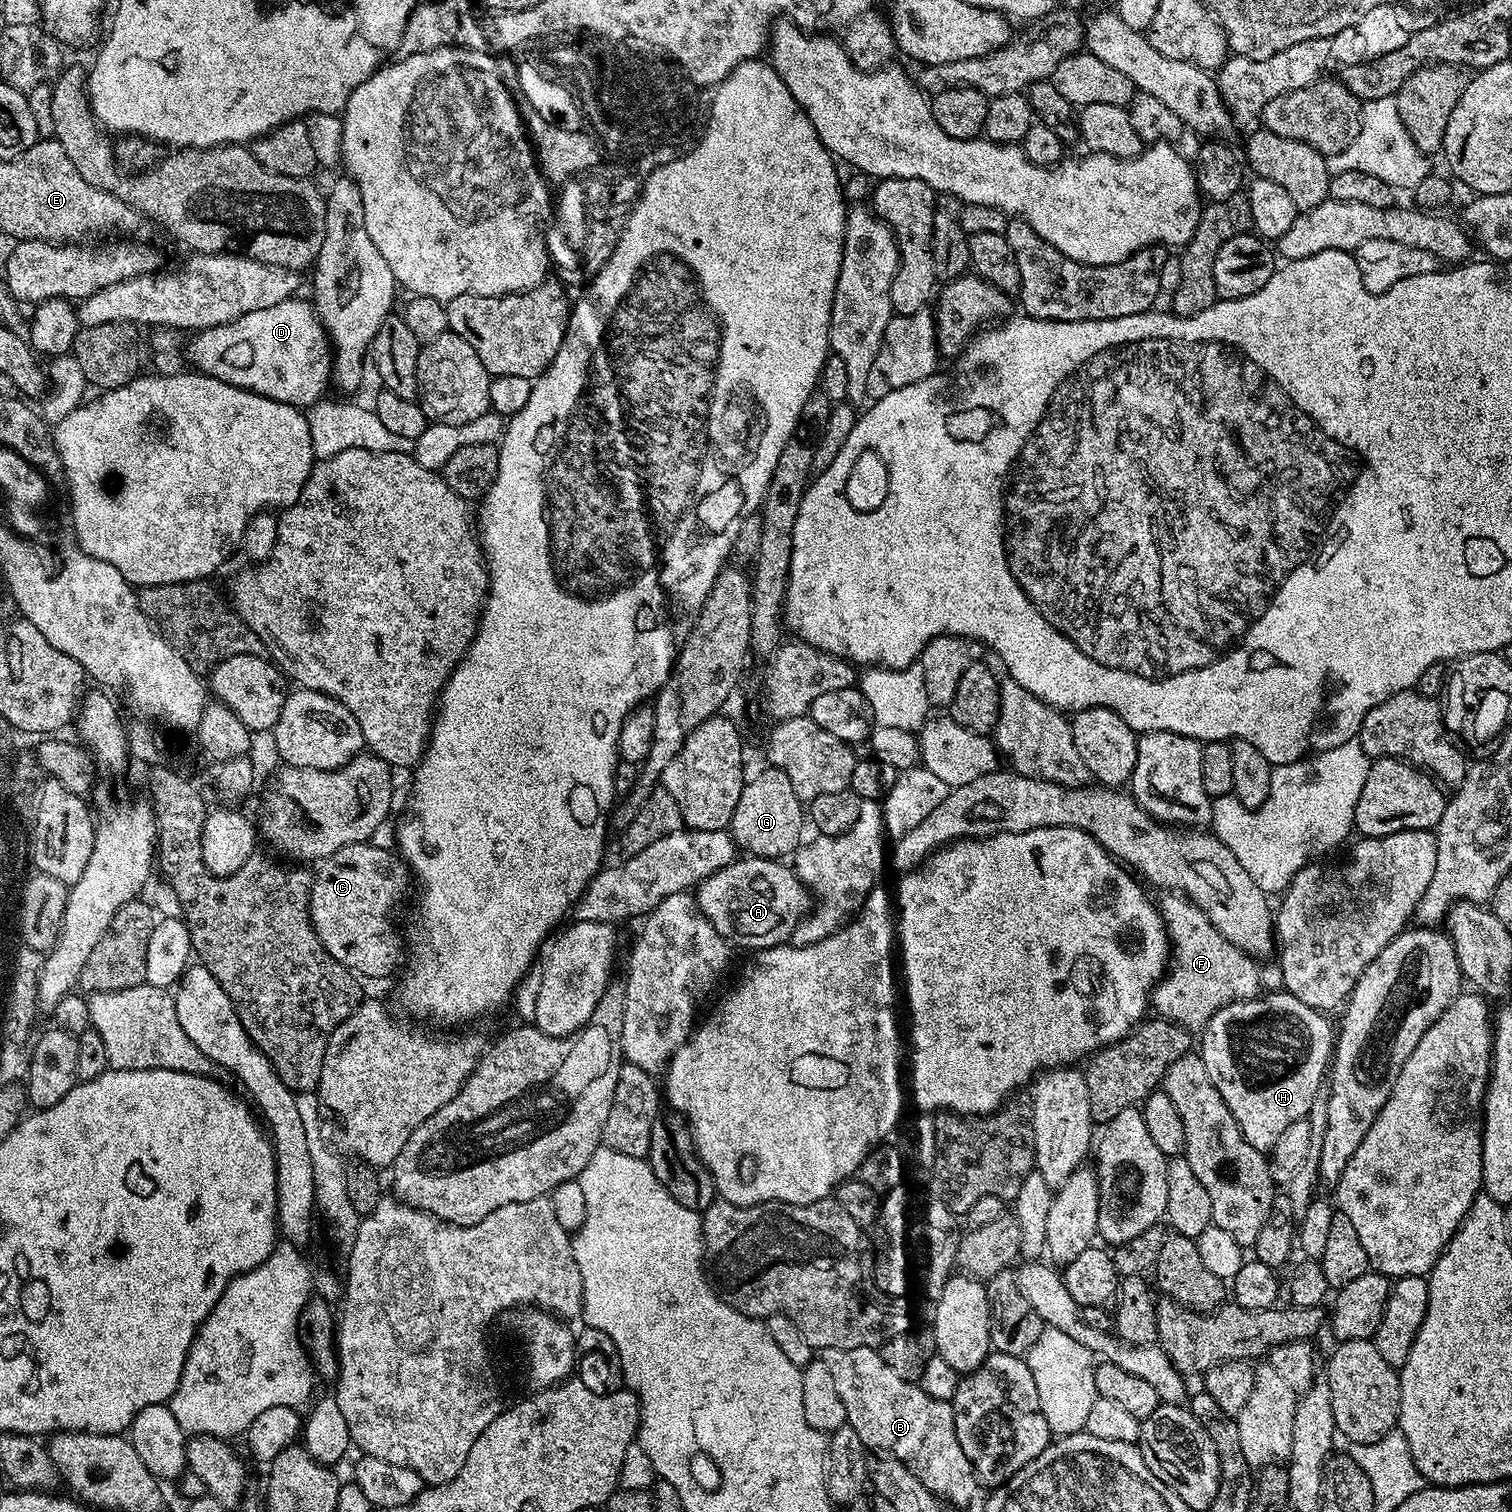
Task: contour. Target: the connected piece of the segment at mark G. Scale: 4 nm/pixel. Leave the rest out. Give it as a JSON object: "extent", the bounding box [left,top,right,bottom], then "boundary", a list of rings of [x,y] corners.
{"extent":[730,766,806,861],"boundary":[[[764,766],[753,780],[751,777],[745,783],[742,798],[738,798],[738,806],[734,806],[730,833],[741,853],[760,856],[764,860],[783,861],[791,857],[800,847],[802,843],[800,835],[804,832],[804,824],[806,828],[806,808],[798,794],[794,794],[790,778],[786,778],[782,770]]]}

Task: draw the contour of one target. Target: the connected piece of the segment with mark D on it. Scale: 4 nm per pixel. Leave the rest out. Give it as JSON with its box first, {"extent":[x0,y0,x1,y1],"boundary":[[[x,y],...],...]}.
{"extent":[186,298,334,410],"boundary":[[[293,298],[286,302],[278,302],[278,306],[266,306],[266,310],[250,310],[250,314],[242,314],[242,318],[238,318],[234,322],[226,322],[222,326],[214,326],[213,328],[202,328],[195,333],[196,336],[188,344],[188,356],[186,352],[186,360],[188,360],[193,369],[198,372],[205,372],[207,376],[218,378],[222,382],[226,382],[230,386],[238,386],[250,390],[259,396],[266,398],[274,398],[278,402],[286,402],[290,406],[307,410],[314,404],[319,404],[325,399],[324,391],[330,388],[330,381],[332,378],[332,370],[334,367],[334,348],[330,343],[330,337],[327,328],[324,327],[319,316],[316,314],[316,309],[311,303],[308,304],[301,298]]]}

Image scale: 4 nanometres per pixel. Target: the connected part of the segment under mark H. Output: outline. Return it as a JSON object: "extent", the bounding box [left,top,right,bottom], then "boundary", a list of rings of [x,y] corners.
{"extent":[1198,991,1334,1152],"boundary":[[[1265,991],[1255,1000],[1222,1006],[1199,1033],[1198,1054],[1206,1066],[1206,1074],[1210,1074],[1214,1090],[1222,1094],[1222,1102],[1226,1102],[1234,1122],[1238,1122],[1238,1130],[1242,1130],[1254,1150],[1271,1152],[1278,1137],[1294,1122],[1305,1119],[1314,1106],[1314,1098],[1321,1095],[1334,1055],[1334,1028],[1328,1025],[1328,1020],[1325,1013],[1314,1011],[1306,1002],[1298,1002],[1289,992]]]}

